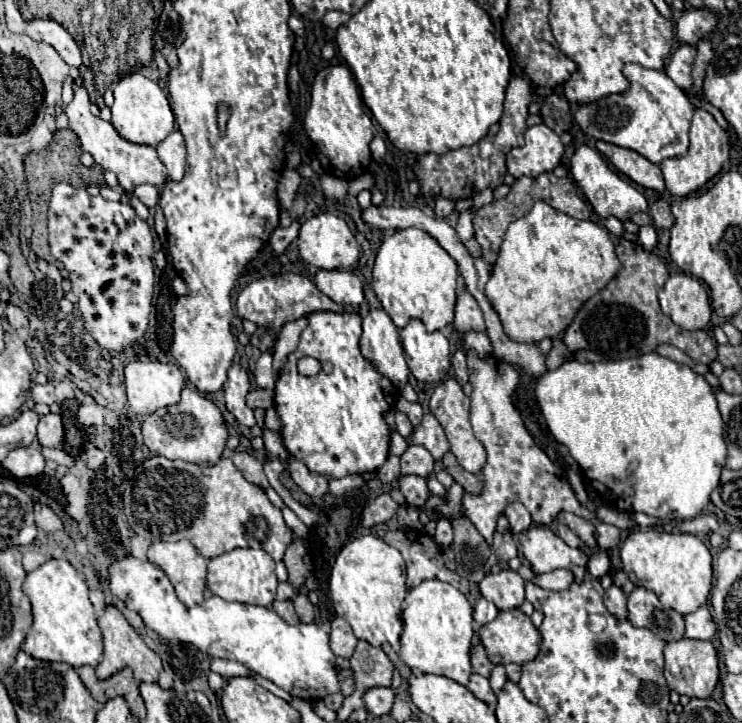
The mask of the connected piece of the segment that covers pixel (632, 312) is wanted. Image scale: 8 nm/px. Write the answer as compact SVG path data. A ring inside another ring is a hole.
M626 238L616 246L616 254L622 262L622 270L602 292L592 296L578 310L574 322L562 336L568 350L592 350L604 354L608 360L624 360L656 352L658 344L672 344L688 354L696 364L710 364L716 360L716 344L708 332L684 330L660 310L658 290L668 280L666 264L654 252L646 252L640 244Z

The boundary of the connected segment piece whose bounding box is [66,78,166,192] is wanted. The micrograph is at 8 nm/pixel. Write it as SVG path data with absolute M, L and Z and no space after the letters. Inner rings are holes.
M75 78L74 82L78 89L74 94L74 100L66 106L66 116L68 116L68 122L70 122L70 130L74 130L78 134L78 138L80 138L82 150L90 152L94 156L96 164L100 164L104 170L114 172L116 178L118 178L118 184L126 192L132 192L140 184L162 186L166 182L166 168L160 162L160 158L156 154L156 148L132 144L132 142L120 138L110 122L104 122L100 116L94 116L90 111L91 102L86 88L83 87L82 80Z

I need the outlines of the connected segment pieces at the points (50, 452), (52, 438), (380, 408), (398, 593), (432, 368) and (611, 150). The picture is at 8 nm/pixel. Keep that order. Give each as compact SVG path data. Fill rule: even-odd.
M42 448L42 456L46 460L54 460L56 464L66 464L66 466L72 466L76 460L64 452L64 448Z
M46 414L38 422L38 440L42 446L62 446L64 428L60 414Z
M312 312L310 324L304 328L300 336L300 346L296 352L288 354L286 364L280 370L276 388L274 388L274 408L282 420L282 442L286 450L306 464L306 468L314 474L324 476L326 480L342 478L348 474L364 474L376 472L388 458L388 442L390 428L384 422L384 414L394 408L400 398L400 390L392 386L392 382L382 376L374 364L360 354L360 326L362 318L358 312ZM302 356L314 356L322 362L322 370L316 376L300 376L296 370L296 362Z
M366 534L348 542L336 556L330 576L330 598L336 614L352 626L358 640L366 640L372 646L390 642L390 646L398 650L402 634L400 604L406 596L404 582L406 576L402 554L378 536Z
M410 320L400 330L410 372L420 382L438 384L450 370L450 342L442 332L426 332L420 320Z
M596 142L596 148L622 172L626 174L632 182L640 184L640 186L652 189L657 192L666 190L664 178L662 178L662 170L652 164L650 160L646 160L642 154L628 150L628 148L620 148L616 144L610 142Z

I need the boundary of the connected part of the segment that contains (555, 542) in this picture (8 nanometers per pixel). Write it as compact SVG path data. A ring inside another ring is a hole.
M532 526L520 536L520 548L532 566L532 572L546 574L556 568L566 568L574 574L580 584L586 576L588 554L580 548L570 548L562 538L558 538L550 528Z

